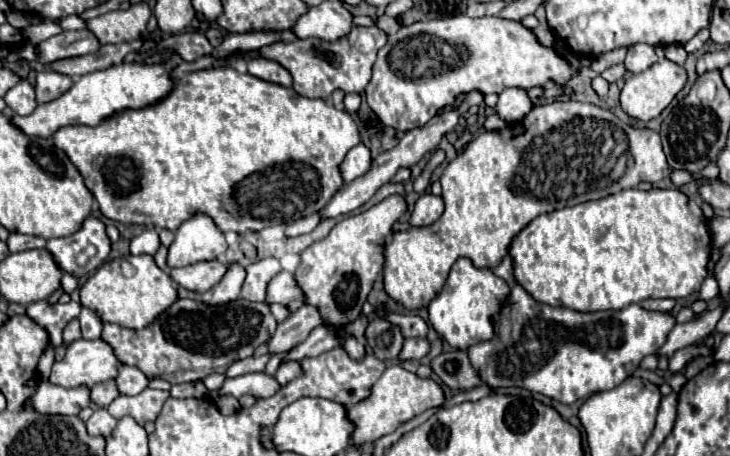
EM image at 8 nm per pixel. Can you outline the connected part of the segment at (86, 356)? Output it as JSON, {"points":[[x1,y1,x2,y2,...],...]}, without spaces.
{"points":[[95,339,95,341,73,341,67,347,67,353,61,361,55,361,51,375,49,375,49,383,53,385,61,385,61,387,93,387,93,383,103,383,105,379,113,379,117,375,117,357,113,355,113,349,103,341,103,339]]}

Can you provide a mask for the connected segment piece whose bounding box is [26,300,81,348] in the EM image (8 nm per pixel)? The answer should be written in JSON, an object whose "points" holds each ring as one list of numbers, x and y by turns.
{"points":[[43,300,41,303,31,303,26,308,26,314,37,325,47,329,49,339,51,339,50,344,54,348,61,346,61,327,65,327,65,323,69,323,71,319,77,319,79,311,81,311,81,305,75,303,75,301,69,301,65,305,61,305,61,303,49,305,47,300]]}

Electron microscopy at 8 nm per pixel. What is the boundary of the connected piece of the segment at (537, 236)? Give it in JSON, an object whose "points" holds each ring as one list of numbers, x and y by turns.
{"points":[[625,189,615,195,535,217,509,245,515,281,539,303,575,311,623,309,651,297,689,297,699,291,711,257,709,223,697,201,679,189]]}

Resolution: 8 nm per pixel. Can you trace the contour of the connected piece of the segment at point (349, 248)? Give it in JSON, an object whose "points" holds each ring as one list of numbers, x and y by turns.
{"points":[[391,195,365,213,339,221,323,241,315,241,301,253,301,263,293,273,295,283,303,291,303,303,319,309,323,325,339,327,337,339,341,339,341,347,353,361,361,361,365,357,365,345,347,333,347,327,361,315,363,303,367,301,375,279,383,271,383,245,391,235,393,223,405,213,405,209,405,197]]}

